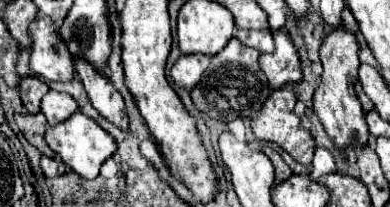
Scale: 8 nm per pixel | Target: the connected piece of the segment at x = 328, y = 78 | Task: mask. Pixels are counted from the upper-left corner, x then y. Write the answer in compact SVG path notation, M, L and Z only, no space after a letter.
M344 23L340 27L336 27L332 33L328 33L328 37L324 37L324 41L320 45L320 61L322 61L324 71L320 75L320 85L314 93L314 111L316 111L316 117L322 121L330 139L344 153L348 153L352 149L354 137L358 137L358 141L366 143L368 135L370 135L368 125L364 121L362 105L354 91L354 83L358 81L358 65L360 65L358 47L360 45L356 41L356 35L350 33Z

